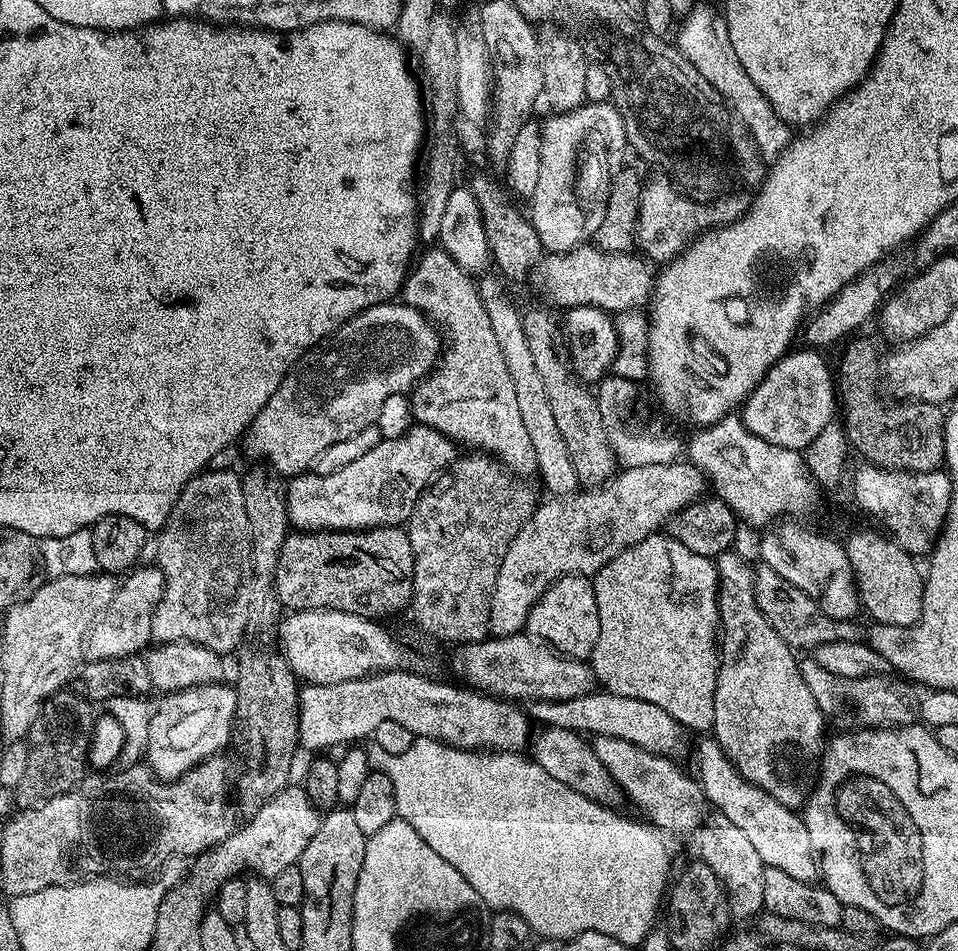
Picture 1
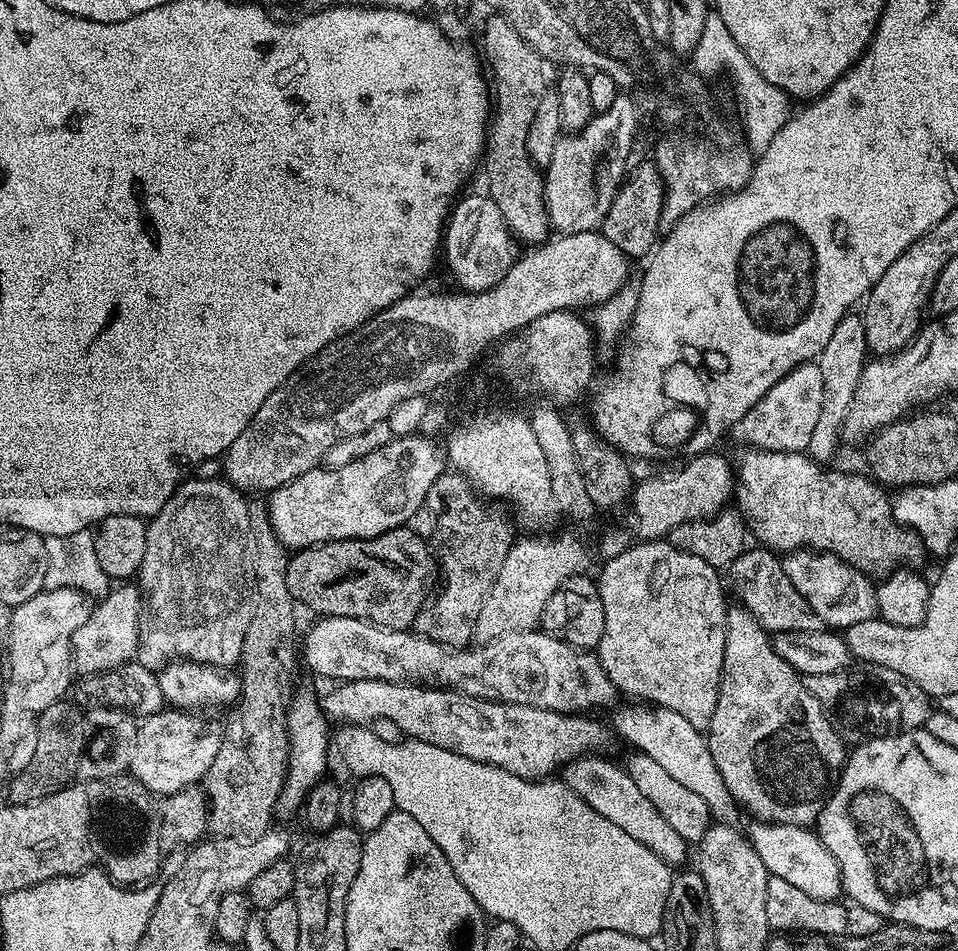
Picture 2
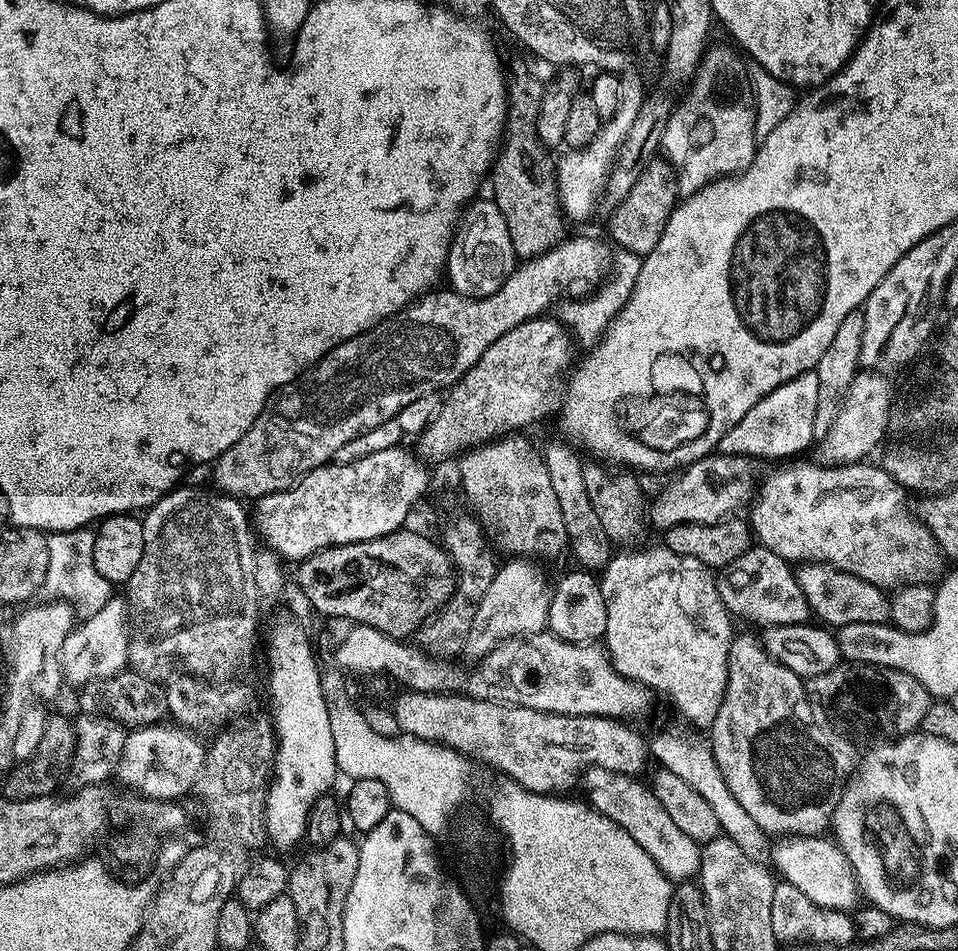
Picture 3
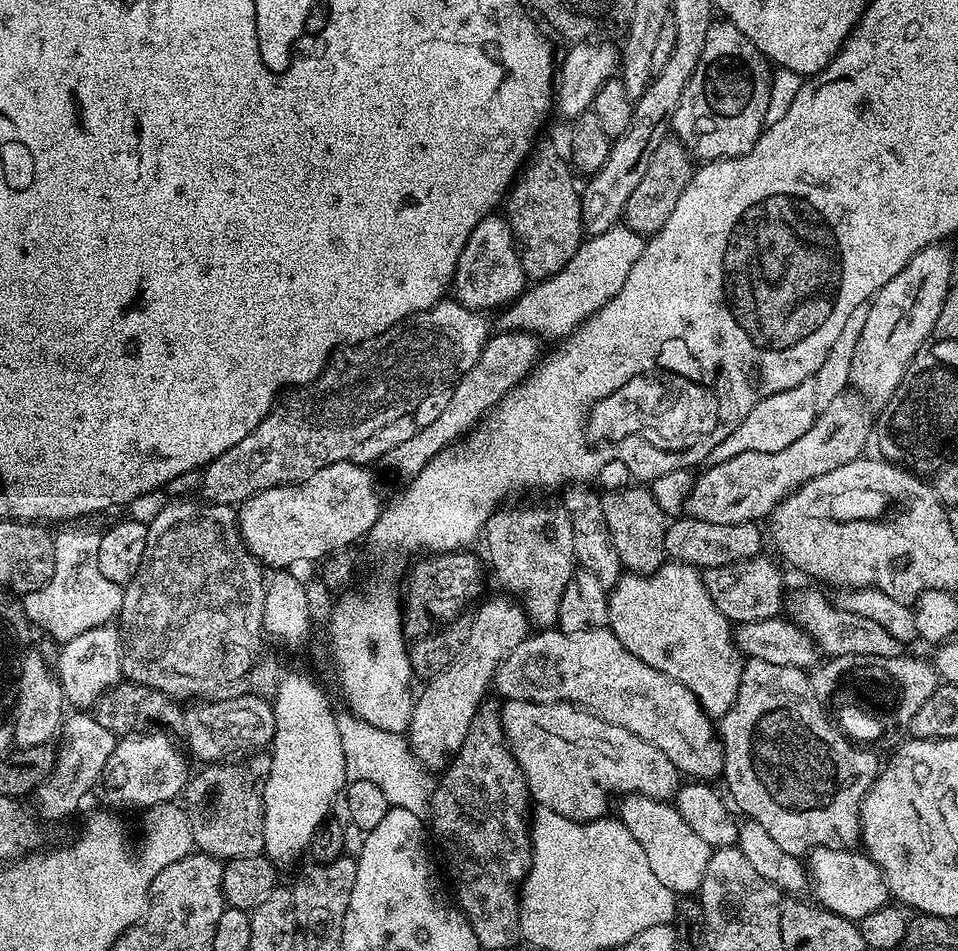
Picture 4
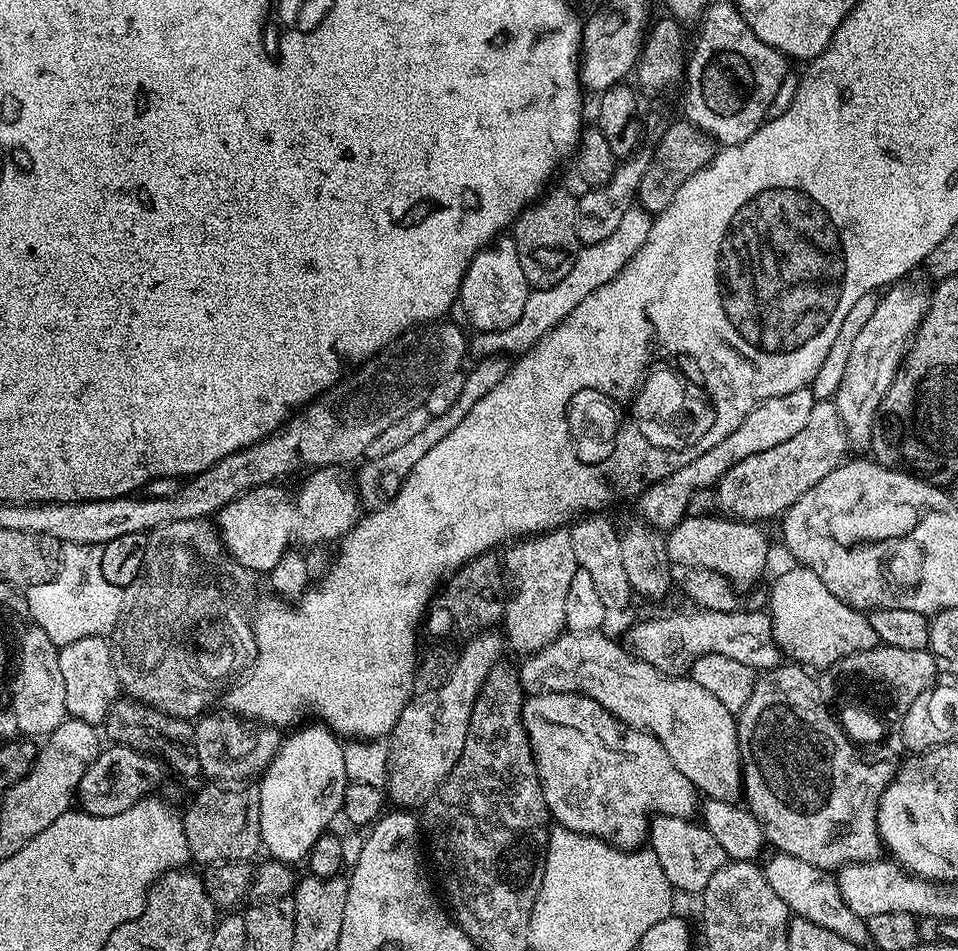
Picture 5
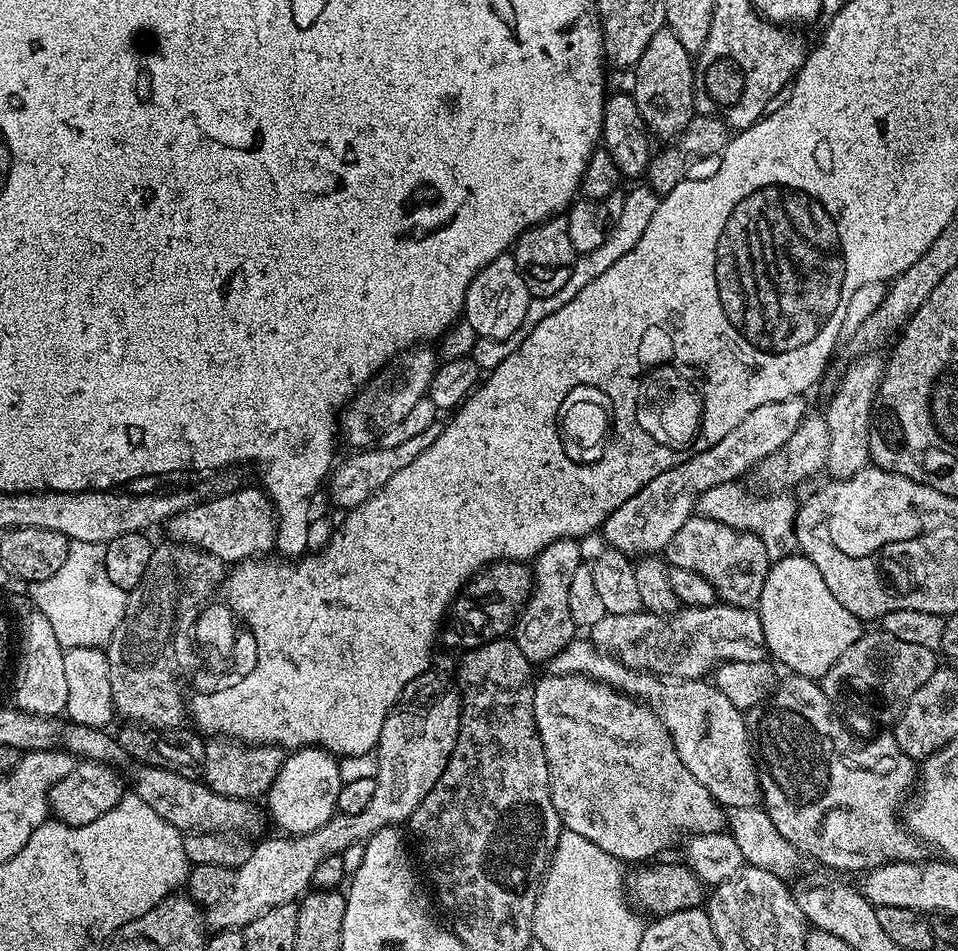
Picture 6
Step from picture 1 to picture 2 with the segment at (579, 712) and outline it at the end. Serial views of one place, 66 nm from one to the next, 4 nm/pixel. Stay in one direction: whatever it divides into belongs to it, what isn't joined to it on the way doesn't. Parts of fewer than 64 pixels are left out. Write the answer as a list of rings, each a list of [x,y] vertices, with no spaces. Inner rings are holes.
[[[644,702],[630,703],[634,704],[622,706],[613,714],[613,731],[616,730],[639,753],[654,759],[666,774],[682,782],[686,790],[694,790],[694,794],[706,802],[709,813],[717,821],[735,825],[738,804],[728,793],[718,766],[714,766],[707,735],[701,729],[690,726],[690,722],[686,722],[686,718],[674,710]]]

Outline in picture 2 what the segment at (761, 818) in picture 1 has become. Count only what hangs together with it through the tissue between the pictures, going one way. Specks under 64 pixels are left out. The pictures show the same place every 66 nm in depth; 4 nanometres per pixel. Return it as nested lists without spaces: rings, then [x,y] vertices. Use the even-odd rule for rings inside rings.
[[[756,822],[753,825],[751,844],[771,875],[790,882],[790,886],[798,886],[798,890],[810,894],[810,898],[834,900],[841,895],[842,877],[838,862],[811,827],[771,822]]]

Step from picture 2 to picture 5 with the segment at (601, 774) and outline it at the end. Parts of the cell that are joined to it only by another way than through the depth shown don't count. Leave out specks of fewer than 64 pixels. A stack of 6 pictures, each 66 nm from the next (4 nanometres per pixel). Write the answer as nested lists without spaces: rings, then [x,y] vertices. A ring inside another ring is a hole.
[[[653,815],[646,828],[646,840],[666,878],[677,891],[703,893],[710,878],[728,862],[718,840],[701,823],[689,819]]]

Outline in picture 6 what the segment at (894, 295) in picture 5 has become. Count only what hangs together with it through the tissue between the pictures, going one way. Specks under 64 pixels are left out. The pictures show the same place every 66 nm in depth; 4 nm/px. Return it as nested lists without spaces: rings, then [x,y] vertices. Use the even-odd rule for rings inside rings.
[[[860,356],[844,372],[828,412],[823,418],[830,430],[830,450],[826,472],[833,480],[845,480],[858,474],[870,464],[870,422],[872,421],[872,404],[876,400],[876,391],[884,376],[885,361],[876,356]]]

